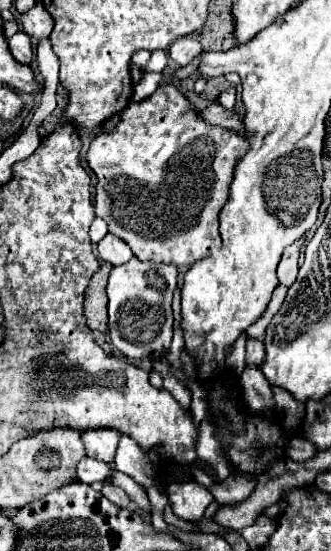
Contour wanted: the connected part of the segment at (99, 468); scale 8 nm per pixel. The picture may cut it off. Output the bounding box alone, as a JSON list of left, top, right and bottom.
[77,457,115,483]

